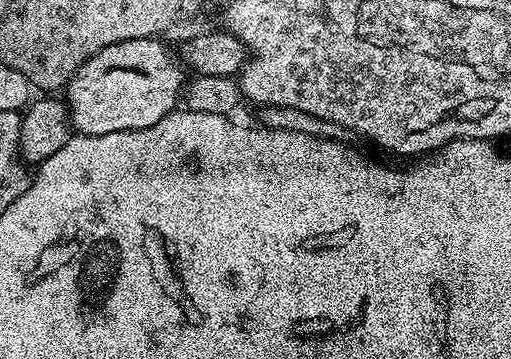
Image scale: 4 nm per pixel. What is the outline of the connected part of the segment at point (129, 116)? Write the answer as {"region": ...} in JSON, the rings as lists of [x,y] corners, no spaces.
{"region":[[[158,37],[138,38],[137,40],[125,40],[117,44],[109,44],[109,48],[101,48],[97,56],[89,59],[80,70],[77,71],[74,81],[78,82],[95,82],[91,90],[75,90],[69,97],[69,110],[72,115],[78,116],[88,110],[89,113],[95,114],[102,108],[103,102],[115,101],[115,107],[111,110],[111,115],[107,118],[107,134],[126,134],[133,130],[144,130],[157,120],[161,120],[165,115],[176,109],[180,101],[183,87],[185,85],[185,67],[178,57],[173,55],[173,50],[163,43]]]}

